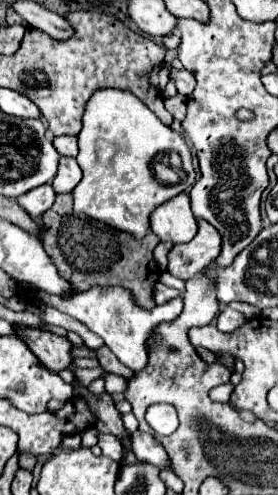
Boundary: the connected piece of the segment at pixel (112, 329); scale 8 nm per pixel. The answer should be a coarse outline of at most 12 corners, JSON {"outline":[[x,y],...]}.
{"outline":[[123,287],[37,299],[101,335],[133,371],[149,361],[145,341],[177,319],[181,297],[141,311]]}

